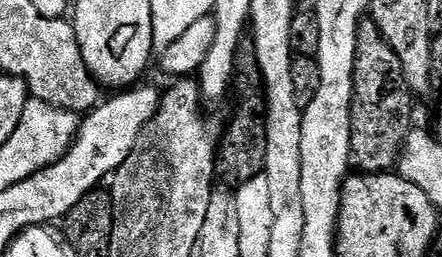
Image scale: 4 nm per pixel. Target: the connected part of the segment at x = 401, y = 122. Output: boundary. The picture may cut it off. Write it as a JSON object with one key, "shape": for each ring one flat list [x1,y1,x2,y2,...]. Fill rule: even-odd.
{"shape":[[361,21,356,33,356,63,354,64,354,76,352,77,352,127,350,128,350,148,352,149,350,162,359,173,387,174,397,165,400,157,400,149,403,148,404,142,408,139,408,131,413,129,414,126,414,122,412,122,412,101,414,101,414,95,404,82,402,62,400,62,398,56,395,54,394,48,383,38,382,32,379,31,379,28,377,28,373,21]]}

